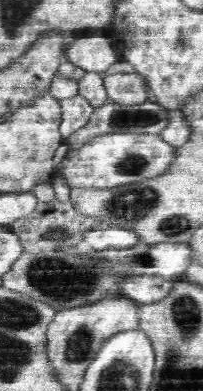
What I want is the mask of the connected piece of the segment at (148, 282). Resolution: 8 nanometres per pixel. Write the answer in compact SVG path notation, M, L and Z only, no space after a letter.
M159 276L131 278L122 281L125 296L138 306L157 305L173 295L174 283Z

